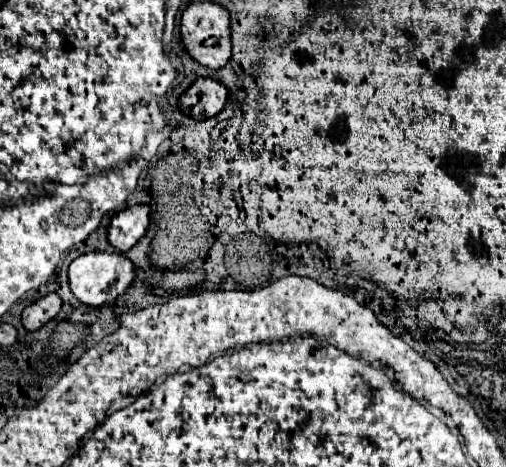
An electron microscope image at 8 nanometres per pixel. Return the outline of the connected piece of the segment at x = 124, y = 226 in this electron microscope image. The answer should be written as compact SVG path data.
M131 206L127 210L117 212L111 218L109 230L107 230L107 240L113 248L119 252L127 252L129 248L135 246L139 238L145 236L149 226L149 206Z

